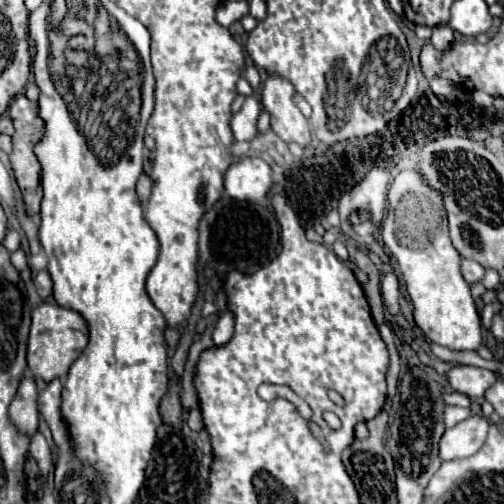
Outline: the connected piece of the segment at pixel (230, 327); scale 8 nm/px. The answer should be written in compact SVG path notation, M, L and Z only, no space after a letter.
M226 311L226 313L220 315L220 319L214 325L214 331L212 331L214 345L228 343L230 337L232 337L232 333L234 333L234 315L230 311Z

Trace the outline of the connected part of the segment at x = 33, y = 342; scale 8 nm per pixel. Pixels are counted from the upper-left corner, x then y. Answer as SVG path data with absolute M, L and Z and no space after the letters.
M40 303L32 311L32 327L28 337L28 367L34 377L42 377L46 383L52 379L66 379L70 365L78 359L88 345L88 327L80 313L60 307L56 303Z

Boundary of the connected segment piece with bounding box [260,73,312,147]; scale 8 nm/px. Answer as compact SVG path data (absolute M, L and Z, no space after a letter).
M268 73L260 91L260 101L262 109L270 113L270 125L278 137L286 143L294 141L306 147L312 141L310 123L294 103L294 95L296 89L286 77Z

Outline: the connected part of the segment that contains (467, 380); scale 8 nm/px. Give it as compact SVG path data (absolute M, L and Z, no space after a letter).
M458 365L458 367L450 369L446 373L446 377L456 391L468 395L470 399L472 397L484 397L488 387L492 387L498 379L496 373L492 373L488 369L472 367L472 365Z

